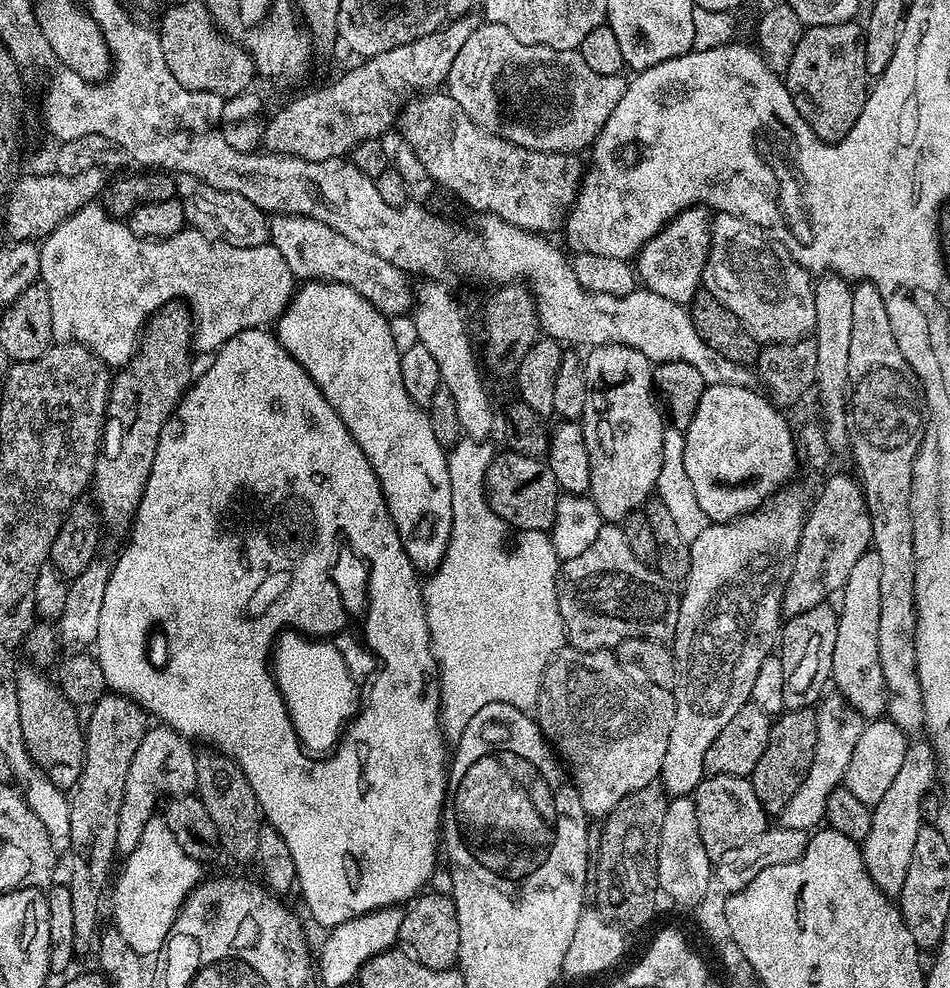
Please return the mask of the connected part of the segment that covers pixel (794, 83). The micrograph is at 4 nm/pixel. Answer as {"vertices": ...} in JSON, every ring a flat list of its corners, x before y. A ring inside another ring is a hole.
{"vertices":[[859,23,818,24,805,27,786,73,788,93,798,114,820,140,841,140,854,126,870,91,864,57,864,30]]}

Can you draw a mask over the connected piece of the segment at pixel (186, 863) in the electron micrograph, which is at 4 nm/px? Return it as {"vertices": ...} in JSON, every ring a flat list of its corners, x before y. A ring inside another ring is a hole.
{"vertices":[[163,818,146,822,140,845,123,857,124,869,119,869,110,888,115,931,126,938,126,946,142,958,155,957,172,935,172,924,193,888,202,879,201,861,190,858,174,838]]}

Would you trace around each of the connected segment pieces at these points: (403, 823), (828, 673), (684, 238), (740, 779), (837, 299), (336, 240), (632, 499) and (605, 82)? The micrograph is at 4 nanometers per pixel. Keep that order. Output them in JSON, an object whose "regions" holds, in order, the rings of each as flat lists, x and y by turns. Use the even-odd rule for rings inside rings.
{"regions":[[[267,327,242,330,216,349,211,360,212,365,201,376,199,373,195,377,194,383,181,396,175,411,164,424,158,442,160,453,154,458,136,519,132,521,132,530,126,537,128,545,120,557,115,557,110,582,106,582,106,598,102,598,94,655,102,666,102,674,111,691,119,692,121,696,139,704,149,717,167,724,187,740,201,740,204,743,201,745,223,752,239,766,242,774,246,774,254,790,254,798,258,798,263,819,271,828,278,830,282,838,286,838,286,846,296,867,296,884,304,891,304,904,309,914,324,930,331,930,342,922,379,908,407,905,429,887,431,876,438,871,436,851,439,853,442,848,442,817,448,794,450,748,440,726,440,669,432,652,422,580,410,558,402,554,400,535,390,518,390,510,384,505,380,480,374,474,366,454,362,454,362,446,354,442,350,430,346,430,342,418,334,406,326,402,310,374,306,374,299,362,281,346,275,331],[364,564,368,564,368,576,372,576,372,616,368,616,368,628,364,633,372,644,376,644,376,652,388,660,388,672,384,672,384,680,380,680,380,688,376,688,376,696,380,696,380,700,372,700,372,704,368,704,368,720,360,720,360,724,348,732,348,740,344,740,340,756,336,756,332,764,308,764,308,760,296,752,296,740,292,740,288,716,284,716,280,696,276,696,276,688,272,688,272,680,268,680,268,672,264,672,264,652,268,652,268,640,272,640,272,632,276,632,280,624,300,624,301,630,312,628,312,634,328,634,328,628,336,632,345,631,340,625,344,616,340,616,340,600,336,600,332,576,364,576,364,572,356,572,356,568,364,568],[155,624,160,624,161,630,168,635,168,652,172,655,172,661,165,666,164,672,159,672,148,661,148,631]],[[831,603,819,604,814,606,814,610,802,610,802,614,797,616,788,616,787,619,783,621,782,627,780,629,780,635,778,637,778,655,780,661,782,662,782,679,783,679,783,693,782,698,784,699,785,709,789,708,812,708,813,706,819,705,822,697,825,695,826,689,824,687,829,686,832,680,832,663,834,662,834,638,836,637,836,618,838,612]],[[704,206,688,208,680,212,674,219,668,221,668,225,654,238,650,238,642,246,642,250,634,257,634,271,638,277,639,283,647,291,654,294,662,294,662,298,670,298,670,302,691,305,697,292,701,291,702,281,704,278,704,267,708,261,708,247,712,237,712,216,709,209]],[[705,775,691,797,698,810,698,832,702,834,702,846,706,846,706,854,714,862,730,854,730,850,738,850,738,846,754,842,754,838,770,826,769,813,764,811,762,802,758,802,758,794,754,794,754,786,747,776]],[[824,274,814,284,814,339,818,350,818,370,815,391,820,391,820,408,824,411,822,427,828,447,833,453,848,452,848,431,844,401,850,370,850,334,852,332,852,308,854,306,853,285,840,276]],[[273,215,270,220,270,242,276,247,278,254,286,258,286,266,290,266,292,275,297,281,331,280,334,284,350,286,350,290,358,290,358,294,362,294,366,302,373,304,378,311,389,318,405,314,413,307,414,292,411,287,408,289,409,273,405,269,386,262,386,258,378,258,378,254,370,250,362,250,362,246,350,242,350,238,338,234,338,230,330,230,326,222,318,222,309,216]],[[598,344,591,349,588,361,582,364,586,378,586,406,582,427,586,450,590,454,590,486,588,492,604,522,622,522,631,512,638,512,648,503,656,490,658,470,662,470,662,438,665,417,658,407,652,387,652,361,630,346]],[[482,22,474,34,470,34,462,50,458,50,458,58,454,58,454,66,450,66,446,91,462,110,466,110,466,114,470,114,474,123,495,136,539,152,580,154,583,148,584,151,591,149,596,135,602,126,606,126,606,118,610,118,614,106,618,106,622,98,625,83,623,75,611,76,590,70,590,66,582,62,579,51,523,44,506,30,506,26]]]}

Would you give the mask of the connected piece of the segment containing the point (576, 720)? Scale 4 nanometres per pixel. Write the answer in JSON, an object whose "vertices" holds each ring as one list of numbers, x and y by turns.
{"vertices":[[568,646,552,657,551,662,548,664,548,669,544,672,544,677,540,683,540,693,536,699,534,719,538,727,540,727,540,732,545,740,552,745,557,757,567,765,566,771,572,781,572,785,576,788,576,793,582,802,584,811,588,813,589,817,603,818,614,810,614,806,618,806,618,802,622,802,622,798,626,798,634,790,642,790,642,786,657,783,662,770,662,758,666,758,666,746,670,742,670,726,674,726,675,709,676,698,669,689,645,686,643,683,637,682,616,660,615,651,583,652]]}

